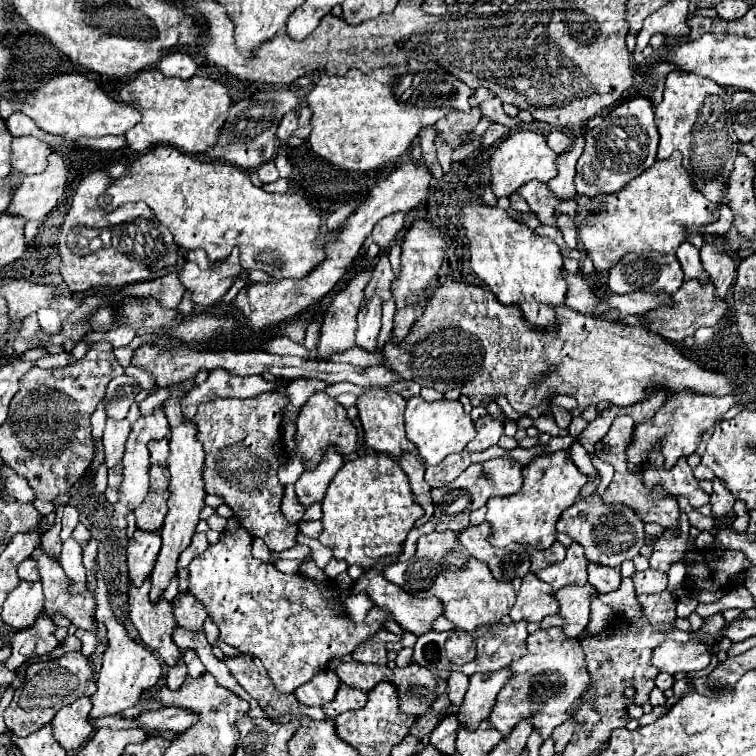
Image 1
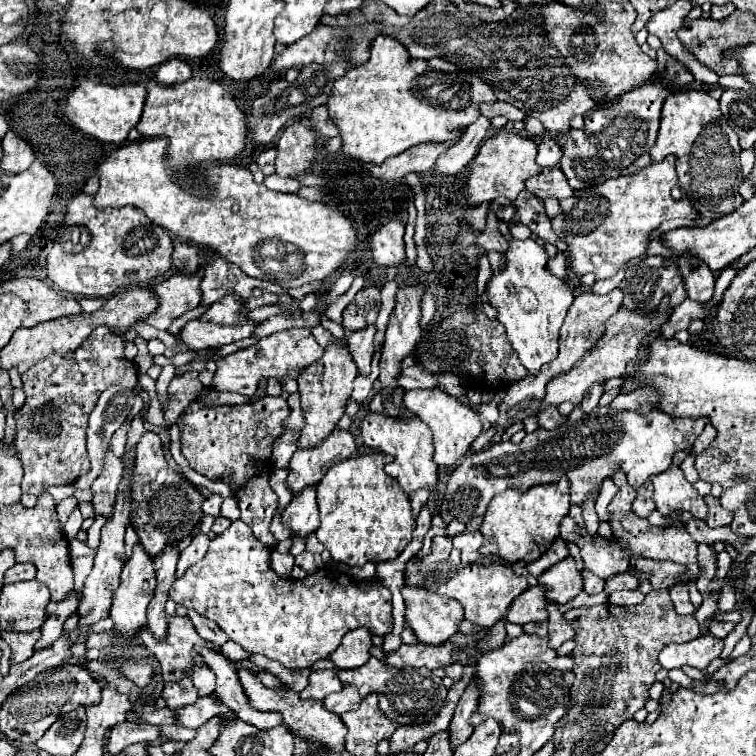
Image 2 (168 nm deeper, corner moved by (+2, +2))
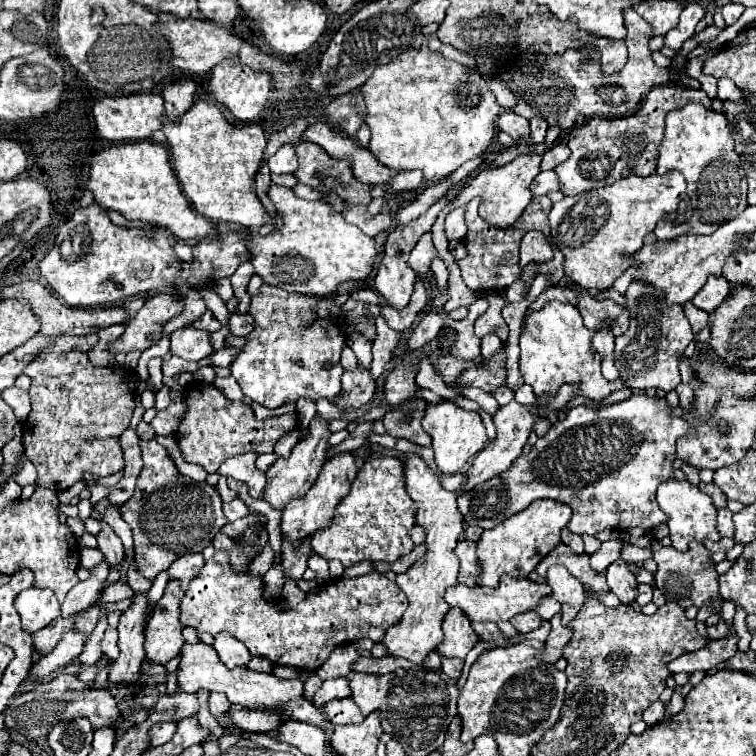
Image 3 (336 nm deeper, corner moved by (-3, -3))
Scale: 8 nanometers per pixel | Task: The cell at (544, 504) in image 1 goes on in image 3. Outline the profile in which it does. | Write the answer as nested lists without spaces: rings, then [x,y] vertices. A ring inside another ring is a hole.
[[[538,499],[524,511],[504,519],[492,529],[486,529],[478,541],[478,559],[482,575],[478,585],[498,585],[500,575],[528,577],[536,565],[560,543],[560,531],[570,521],[570,507],[552,499]]]

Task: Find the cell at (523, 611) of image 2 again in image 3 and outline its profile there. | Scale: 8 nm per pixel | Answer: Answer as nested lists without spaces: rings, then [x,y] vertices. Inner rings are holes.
[[[528,611],[528,613],[522,613],[522,615],[516,615],[512,621],[510,621],[520,633],[530,633],[534,629],[538,629],[542,625],[542,619],[534,613],[534,611]]]

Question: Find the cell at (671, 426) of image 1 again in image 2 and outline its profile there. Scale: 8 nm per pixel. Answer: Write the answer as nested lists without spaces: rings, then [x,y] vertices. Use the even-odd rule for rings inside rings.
[[[575,406],[575,410],[567,416],[567,422],[557,426],[555,430],[539,428],[533,434],[527,434],[521,444],[501,442],[501,444],[495,444],[483,452],[469,454],[449,476],[447,490],[445,490],[445,496],[441,500],[441,516],[445,518],[445,522],[459,520],[459,522],[467,524],[471,518],[483,516],[487,512],[491,498],[505,492],[507,488],[525,492],[537,484],[559,482],[563,476],[571,484],[571,504],[581,508],[587,500],[587,494],[593,494],[593,500],[597,500],[603,480],[605,478],[613,480],[613,476],[619,468],[627,474],[629,484],[637,492],[637,498],[631,504],[633,514],[637,514],[639,518],[647,518],[655,510],[653,498],[651,498],[653,486],[649,484],[651,476],[665,472],[671,466],[671,458],[675,452],[691,448],[695,438],[703,432],[705,424],[707,424],[707,418],[667,418],[667,414],[659,408],[653,408],[641,416],[639,410],[615,410],[611,406],[595,406],[591,414],[585,414],[579,406]]]

